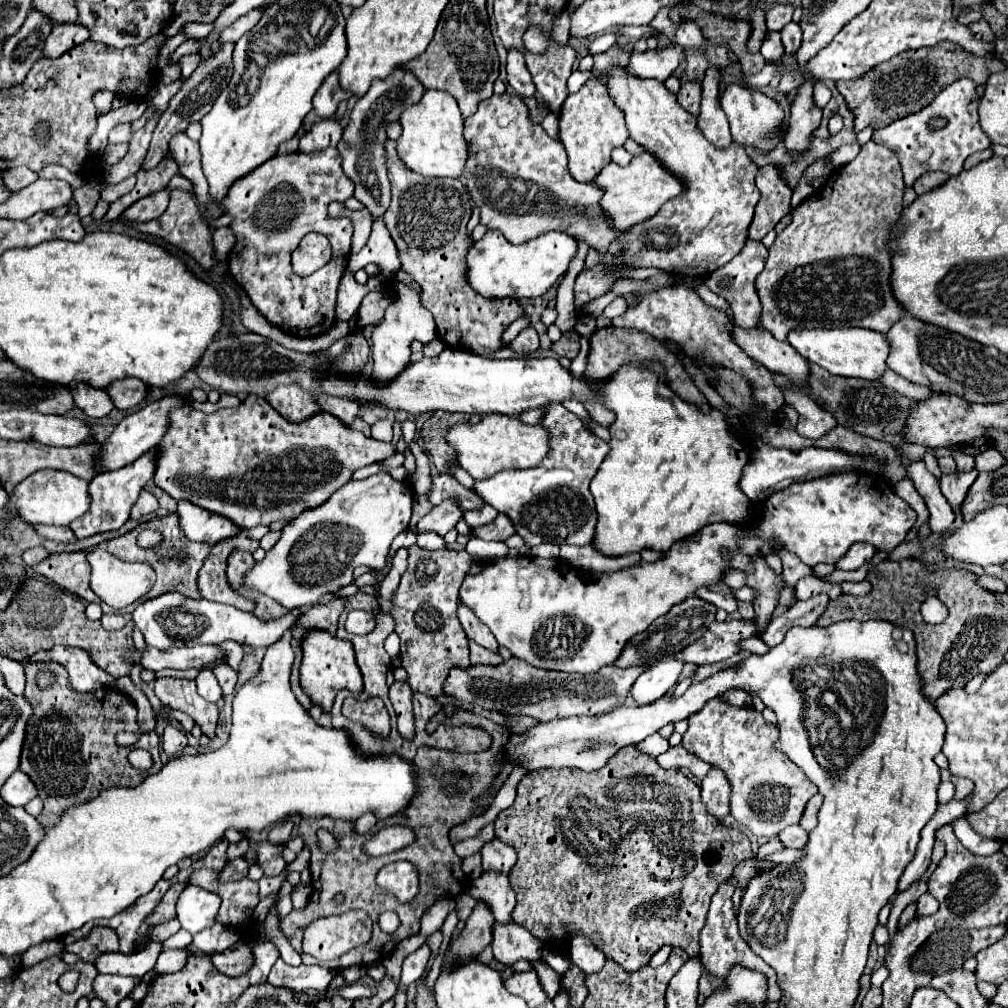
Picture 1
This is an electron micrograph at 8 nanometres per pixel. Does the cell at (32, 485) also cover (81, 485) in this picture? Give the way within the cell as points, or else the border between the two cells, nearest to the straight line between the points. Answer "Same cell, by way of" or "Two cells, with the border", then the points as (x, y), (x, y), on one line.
Same cell, by way of (64, 493)

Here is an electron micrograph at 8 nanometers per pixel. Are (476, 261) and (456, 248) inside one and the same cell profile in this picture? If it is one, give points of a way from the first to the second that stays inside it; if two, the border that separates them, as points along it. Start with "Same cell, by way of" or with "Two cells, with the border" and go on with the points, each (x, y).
Two cells, with the border (473, 242), (469, 253), (466, 255), (465, 278), (469, 283), (470, 289), (473, 289), (474, 293), (478, 294), (478, 297), (483, 297), (487, 300)

